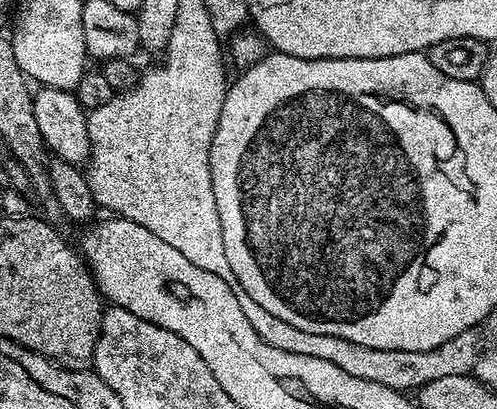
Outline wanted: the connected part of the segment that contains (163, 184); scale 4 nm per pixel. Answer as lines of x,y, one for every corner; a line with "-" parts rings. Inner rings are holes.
164,58
153,65
146,75
144,72
132,87
114,93
111,101
88,112
87,178
96,206
101,209
106,207
109,210
106,212
114,216
135,221
135,225
143,225
143,229
151,229
155,237
160,237
162,241
167,241
167,245
179,249
179,253
183,253
187,261
199,265
199,269
207,273
215,273
215,277
223,277
227,285
234,287
233,292
239,306
247,315
247,321
251,323
255,333
275,349
299,353
303,357
323,357
323,361
339,365
339,369
343,369
343,373
351,373
351,377
363,377
363,381
379,381
379,385
387,385
402,393
416,392
427,385
427,381
435,381
438,377
470,374
477,364
479,350
479,335
476,330
459,333
459,337
451,337
451,341
443,341
443,345
419,353
407,353
399,349
367,349
367,345
355,345
355,341
347,341
343,337
295,329
295,325
287,325
287,321
271,317
271,313
267,313
263,305
257,304
249,296
247,289
237,286
237,278
235,273
231,273
227,253
223,253
223,233
219,225
219,209
215,205
215,189
211,185
209,164
211,141
219,125
219,113
223,105
185,105
185,99
177,99
177,89
169,89
167,69
163,65
167,65

